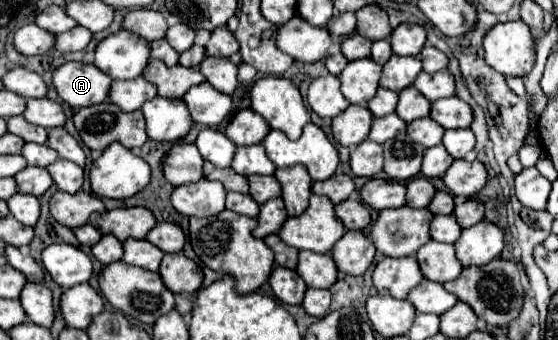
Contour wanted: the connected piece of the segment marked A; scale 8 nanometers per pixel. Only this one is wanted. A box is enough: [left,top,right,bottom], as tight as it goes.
[52,63,112,107]

